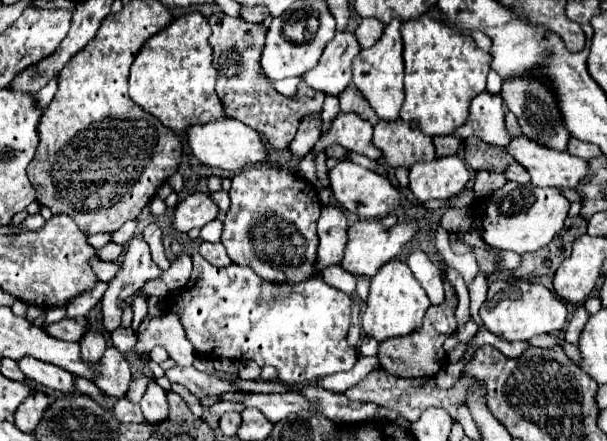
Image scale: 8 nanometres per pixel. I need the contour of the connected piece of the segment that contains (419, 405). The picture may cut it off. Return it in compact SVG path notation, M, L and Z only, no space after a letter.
M376 368L372 370L364 380L360 380L358 384L354 384L352 388L348 388L344 394L350 400L364 400L364 402L374 402L380 406L386 406L390 410L400 412L408 422L416 422L420 418L420 414L430 408L430 406L438 406L444 408L450 416L452 422L458 422L458 404L466 402L466 390L468 390L470 382L456 382L452 388L442 390L436 386L434 378L398 378L398 376L390 376L384 368Z

